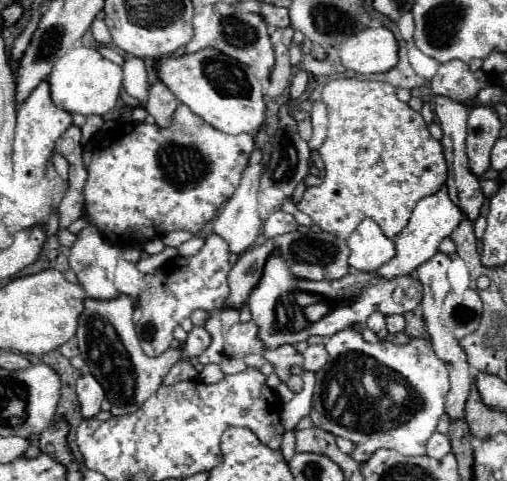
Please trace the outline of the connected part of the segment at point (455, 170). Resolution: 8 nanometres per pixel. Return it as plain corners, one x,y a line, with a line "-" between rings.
434,97
434,111
436,111
436,119
442,127
442,149
444,149
444,159
448,165
448,179
446,179
446,189
450,193
450,199
454,201
454,205
458,205
462,209
462,215
468,221
476,221
484,203
484,195
480,189
478,179
470,173
468,169
468,157
466,157
466,117
468,117
468,109
462,103
456,103
448,97

